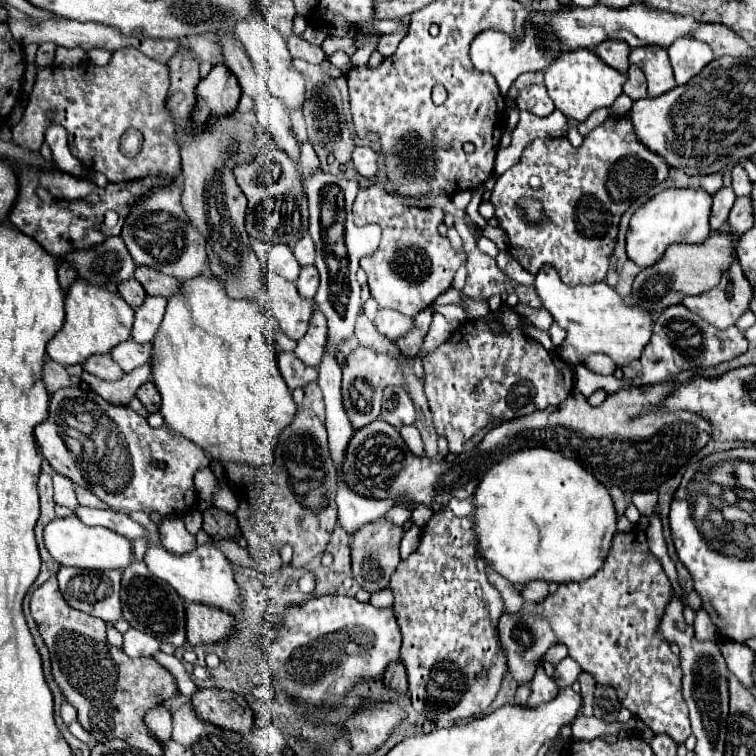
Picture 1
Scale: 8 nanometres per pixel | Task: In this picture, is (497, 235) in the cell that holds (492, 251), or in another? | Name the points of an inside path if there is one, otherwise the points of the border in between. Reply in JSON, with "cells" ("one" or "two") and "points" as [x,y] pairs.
{"cells":"two","points":[[477,229],[480,234],[486,236],[489,240],[492,240],[496,244],[497,248],[501,251]]}

